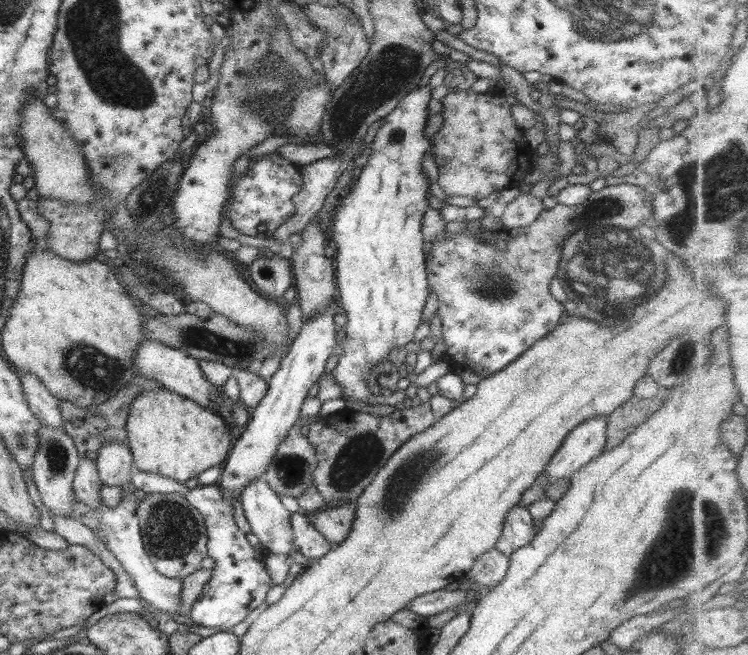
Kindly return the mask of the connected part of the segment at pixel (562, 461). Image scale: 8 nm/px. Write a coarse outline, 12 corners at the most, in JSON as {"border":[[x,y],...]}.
{"border":[[607,416],[565,438],[546,465],[549,482],[569,477],[603,452]]}

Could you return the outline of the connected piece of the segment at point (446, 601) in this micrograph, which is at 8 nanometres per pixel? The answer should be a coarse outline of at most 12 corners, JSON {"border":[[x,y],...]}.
{"border":[[440,589],[413,598],[406,608],[432,616],[463,605],[467,593]]}

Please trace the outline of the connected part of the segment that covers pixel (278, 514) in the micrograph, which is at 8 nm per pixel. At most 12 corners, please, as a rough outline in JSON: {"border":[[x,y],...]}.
{"border":[[259,477],[240,502],[250,533],[274,555],[294,548],[291,513]]}

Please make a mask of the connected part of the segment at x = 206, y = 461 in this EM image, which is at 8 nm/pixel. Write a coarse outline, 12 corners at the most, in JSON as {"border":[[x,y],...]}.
{"border":[[164,388],[132,401],[139,471],[180,484],[231,451],[215,410]]}

